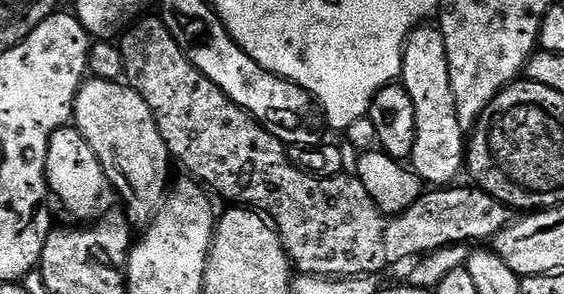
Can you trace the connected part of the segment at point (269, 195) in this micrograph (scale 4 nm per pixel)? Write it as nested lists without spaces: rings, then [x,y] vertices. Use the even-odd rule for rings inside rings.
[[[147,16],[139,17],[137,21],[121,35],[120,49],[124,56],[124,68],[126,69],[124,78],[130,87],[146,101],[148,108],[152,108],[152,116],[156,120],[156,128],[160,128],[160,136],[164,136],[164,144],[168,148],[171,159],[173,159],[177,165],[179,162],[179,164],[190,173],[187,175],[193,176],[203,187],[209,188],[211,191],[214,189],[224,201],[230,202],[226,204],[241,204],[243,207],[257,208],[261,211],[272,223],[274,229],[277,230],[278,237],[282,239],[282,247],[286,249],[286,255],[290,257],[293,269],[297,271],[297,273],[299,270],[299,275],[316,274],[320,278],[360,278],[363,276],[378,276],[381,275],[381,270],[386,270],[389,266],[394,266],[397,262],[402,262],[405,258],[412,257],[413,254],[425,256],[433,254],[436,250],[443,250],[444,247],[453,246],[455,244],[489,243],[503,228],[505,228],[505,226],[510,225],[512,221],[511,207],[504,205],[500,200],[493,198],[491,194],[486,194],[483,190],[477,189],[470,184],[467,184],[467,186],[458,186],[459,184],[454,184],[449,188],[431,189],[429,192],[423,193],[422,197],[417,198],[403,214],[391,216],[378,211],[376,204],[368,196],[364,184],[356,176],[350,176],[350,178],[342,178],[343,176],[311,176],[307,171],[295,165],[295,163],[294,167],[293,164],[290,163],[289,156],[286,155],[287,147],[282,141],[268,133],[247,110],[240,108],[228,96],[224,96],[224,92],[220,92],[220,88],[216,88],[216,84],[212,84],[212,80],[208,80],[208,76],[201,74],[201,72],[191,64],[188,60],[188,56],[176,44],[172,32],[168,32],[168,28],[162,22],[161,17],[146,17]]]

